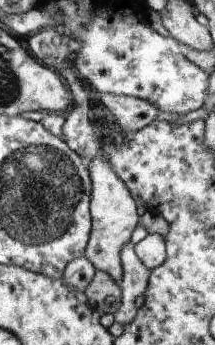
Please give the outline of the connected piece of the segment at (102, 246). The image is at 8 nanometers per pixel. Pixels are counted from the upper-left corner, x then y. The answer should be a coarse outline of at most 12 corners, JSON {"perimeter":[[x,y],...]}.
{"perimeter":[[104,155],[91,161],[93,232],[85,253],[122,279],[140,224],[136,199]]}

